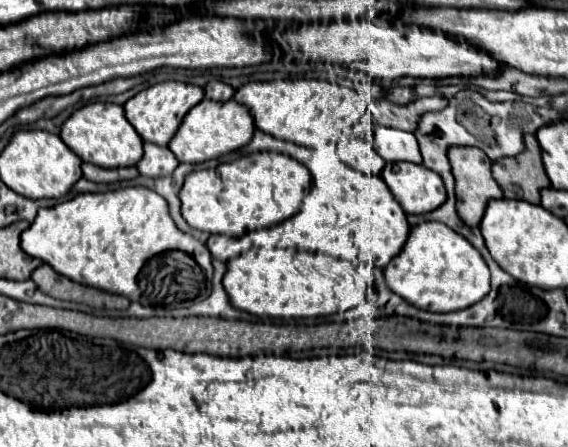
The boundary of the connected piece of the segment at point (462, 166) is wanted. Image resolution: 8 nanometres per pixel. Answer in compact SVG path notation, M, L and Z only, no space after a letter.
M451 146L449 148L449 162L451 162L451 168L453 168L453 176L455 176L457 212L459 212L461 220L467 226L479 226L481 224L481 218L485 214L487 202L493 200L493 198L501 198L503 196L499 184L491 176L491 160L479 148L471 148L471 146Z

